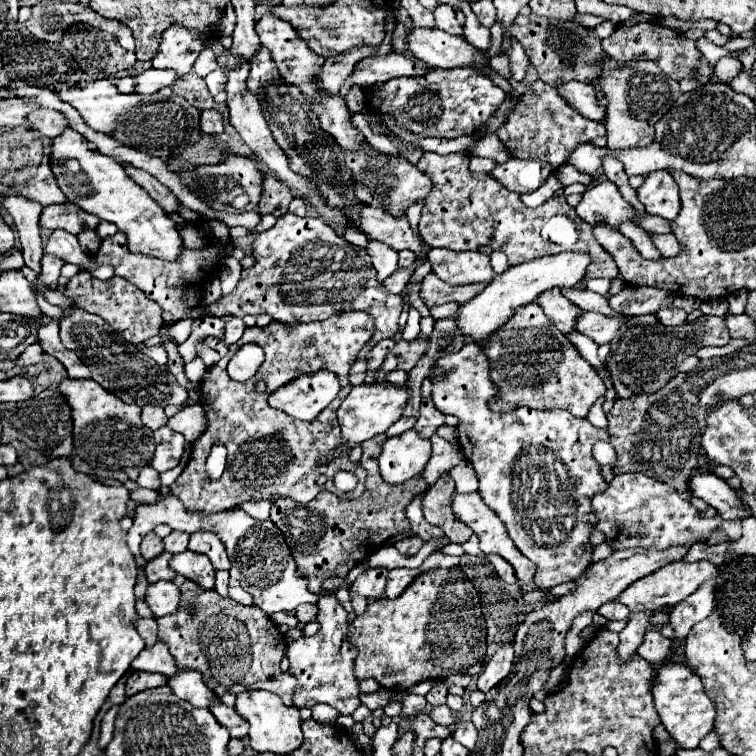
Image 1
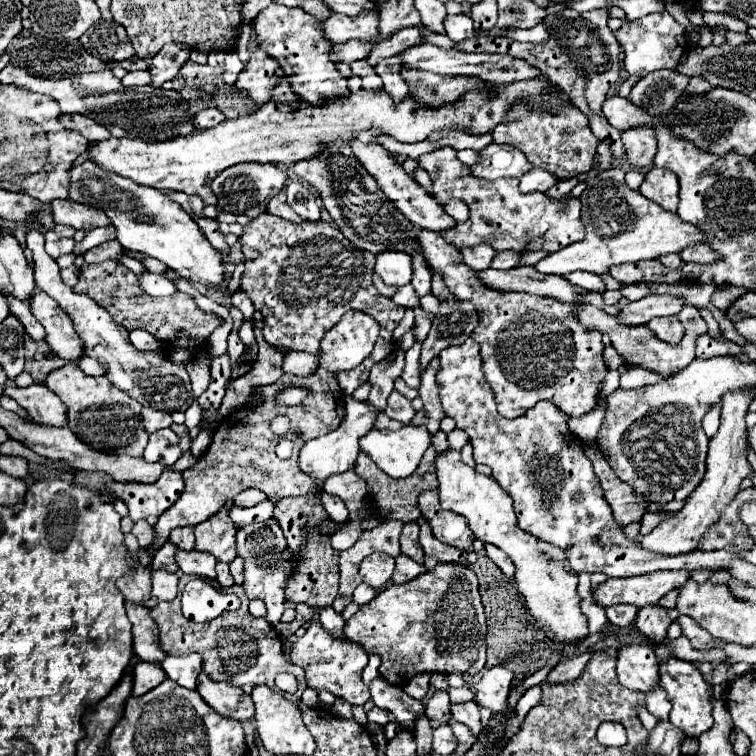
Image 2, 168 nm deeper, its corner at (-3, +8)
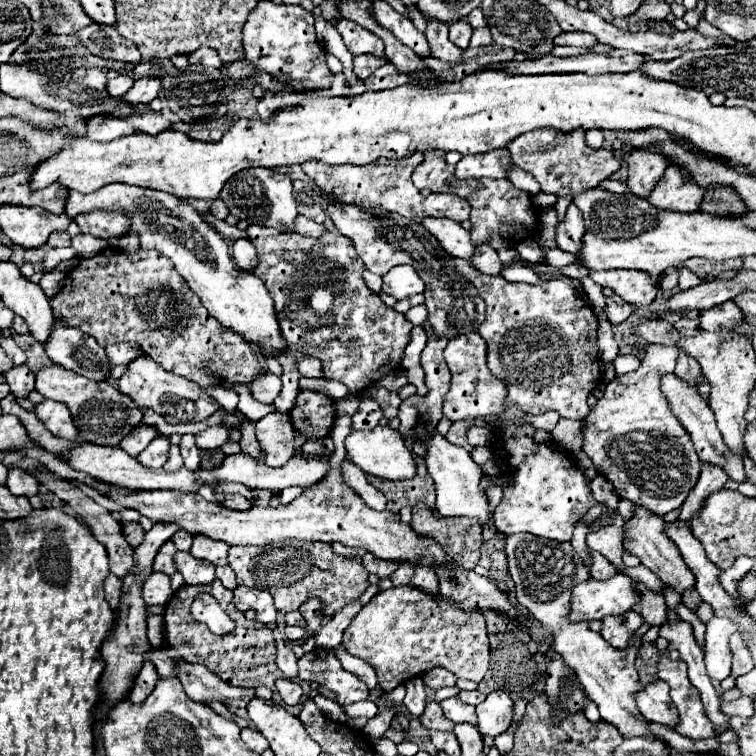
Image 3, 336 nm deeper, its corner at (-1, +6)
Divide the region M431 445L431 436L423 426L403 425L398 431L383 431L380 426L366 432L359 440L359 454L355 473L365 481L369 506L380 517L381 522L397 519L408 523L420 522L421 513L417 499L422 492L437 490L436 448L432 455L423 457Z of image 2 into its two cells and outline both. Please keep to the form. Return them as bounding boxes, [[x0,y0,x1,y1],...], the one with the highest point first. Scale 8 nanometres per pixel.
[[359,425,431,478],[354,447,438,523]]

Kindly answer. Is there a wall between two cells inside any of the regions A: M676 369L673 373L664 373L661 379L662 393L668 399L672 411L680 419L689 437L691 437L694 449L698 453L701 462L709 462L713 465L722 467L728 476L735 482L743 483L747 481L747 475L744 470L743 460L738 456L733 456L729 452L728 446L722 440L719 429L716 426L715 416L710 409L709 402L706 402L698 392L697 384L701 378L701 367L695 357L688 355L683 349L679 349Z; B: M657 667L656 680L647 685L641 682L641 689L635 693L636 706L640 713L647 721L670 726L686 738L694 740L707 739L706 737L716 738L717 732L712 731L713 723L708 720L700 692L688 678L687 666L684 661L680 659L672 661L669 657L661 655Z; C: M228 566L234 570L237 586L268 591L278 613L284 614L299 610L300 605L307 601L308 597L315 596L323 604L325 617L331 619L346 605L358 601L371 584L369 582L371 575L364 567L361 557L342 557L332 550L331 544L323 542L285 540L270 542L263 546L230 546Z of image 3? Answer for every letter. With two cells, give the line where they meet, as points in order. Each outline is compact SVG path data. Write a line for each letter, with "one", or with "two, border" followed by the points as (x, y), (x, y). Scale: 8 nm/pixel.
A: two, border (675, 371), (677, 376), (689, 380), (695, 385)
B: two, border (656, 680), (662, 679), (668, 686), (668, 694), (677, 713), (677, 722), (673, 728)
C: one

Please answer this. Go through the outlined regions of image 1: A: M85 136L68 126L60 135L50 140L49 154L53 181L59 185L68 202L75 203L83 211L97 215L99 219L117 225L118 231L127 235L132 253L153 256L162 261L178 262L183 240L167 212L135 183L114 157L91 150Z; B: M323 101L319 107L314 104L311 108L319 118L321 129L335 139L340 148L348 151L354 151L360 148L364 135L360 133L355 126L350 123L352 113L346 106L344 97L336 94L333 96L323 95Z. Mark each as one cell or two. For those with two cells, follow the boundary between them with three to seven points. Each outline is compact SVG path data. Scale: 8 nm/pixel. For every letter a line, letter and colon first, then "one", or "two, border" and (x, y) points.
A: one
B: one

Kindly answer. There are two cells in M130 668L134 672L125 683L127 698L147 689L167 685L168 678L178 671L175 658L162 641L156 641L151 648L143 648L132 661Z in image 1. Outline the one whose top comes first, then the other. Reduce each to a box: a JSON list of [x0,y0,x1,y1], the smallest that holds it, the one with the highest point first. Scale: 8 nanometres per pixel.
[[130,641,178,676],[125,671,168,698]]

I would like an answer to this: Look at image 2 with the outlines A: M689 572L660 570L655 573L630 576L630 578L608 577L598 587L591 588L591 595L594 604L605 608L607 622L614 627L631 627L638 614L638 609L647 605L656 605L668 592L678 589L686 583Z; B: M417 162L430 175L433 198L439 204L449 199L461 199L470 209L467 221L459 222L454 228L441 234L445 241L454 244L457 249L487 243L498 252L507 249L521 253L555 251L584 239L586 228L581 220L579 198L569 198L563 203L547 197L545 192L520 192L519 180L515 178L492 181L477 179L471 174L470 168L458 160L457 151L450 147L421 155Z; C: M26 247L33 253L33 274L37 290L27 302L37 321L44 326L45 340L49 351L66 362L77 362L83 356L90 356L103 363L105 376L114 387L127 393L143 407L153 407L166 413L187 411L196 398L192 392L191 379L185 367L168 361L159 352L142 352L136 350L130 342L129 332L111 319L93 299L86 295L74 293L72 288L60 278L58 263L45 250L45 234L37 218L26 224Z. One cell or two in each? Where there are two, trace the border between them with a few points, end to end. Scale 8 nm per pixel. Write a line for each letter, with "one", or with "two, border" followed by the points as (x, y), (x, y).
A: two, border (605, 608), (618, 603), (635, 605), (638, 608)
B: one
C: two, border (37, 290), (41, 289), (46, 292), (69, 317), (77, 335), (83, 342), (85, 355)

